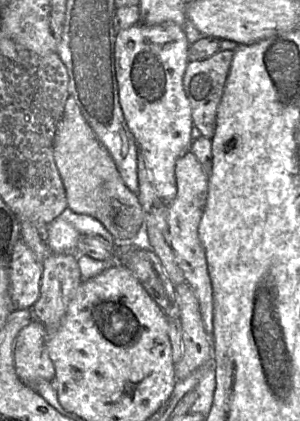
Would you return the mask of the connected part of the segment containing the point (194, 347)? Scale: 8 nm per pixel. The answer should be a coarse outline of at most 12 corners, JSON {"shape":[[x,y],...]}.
{"shape":[[186,283],[175,287],[183,355],[177,381],[211,357],[198,301]]}

